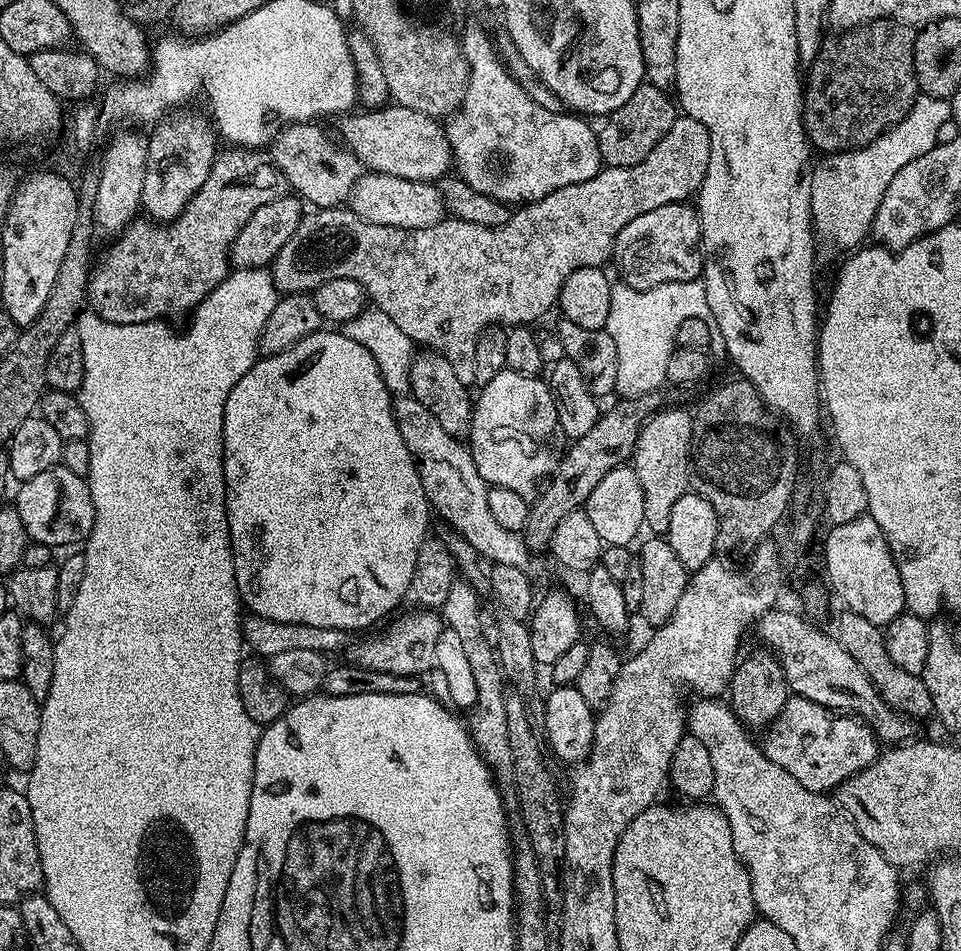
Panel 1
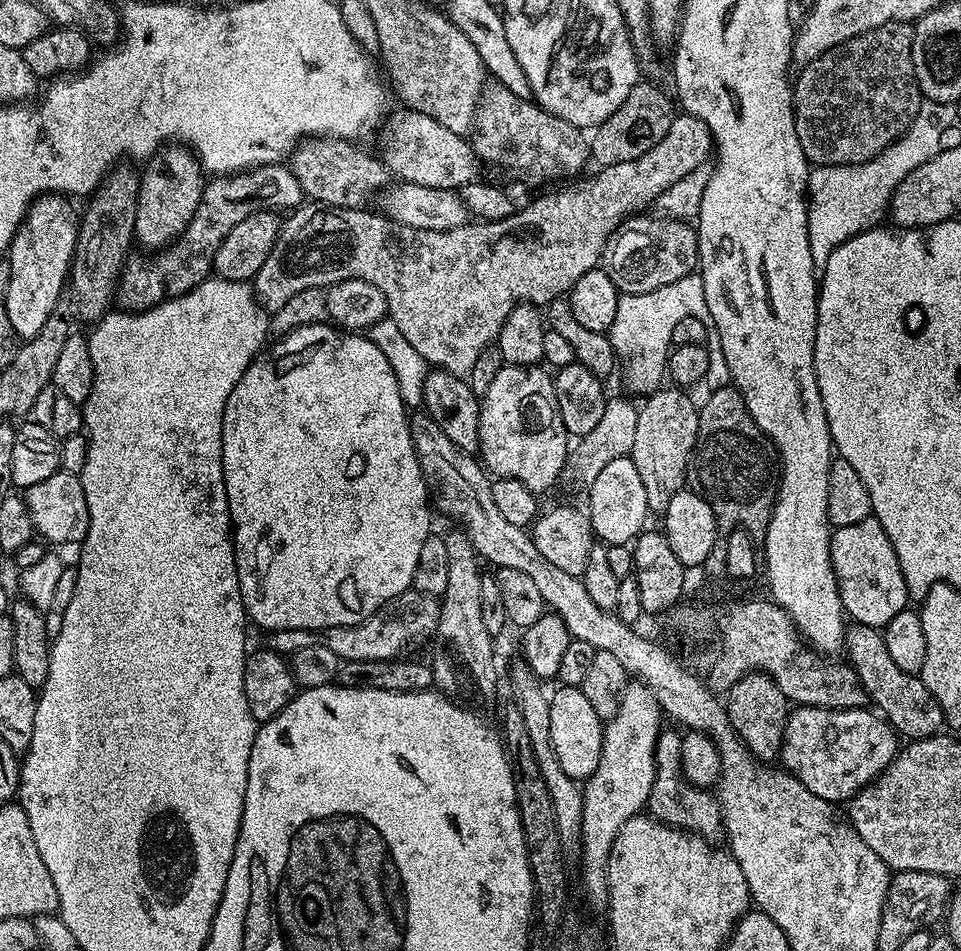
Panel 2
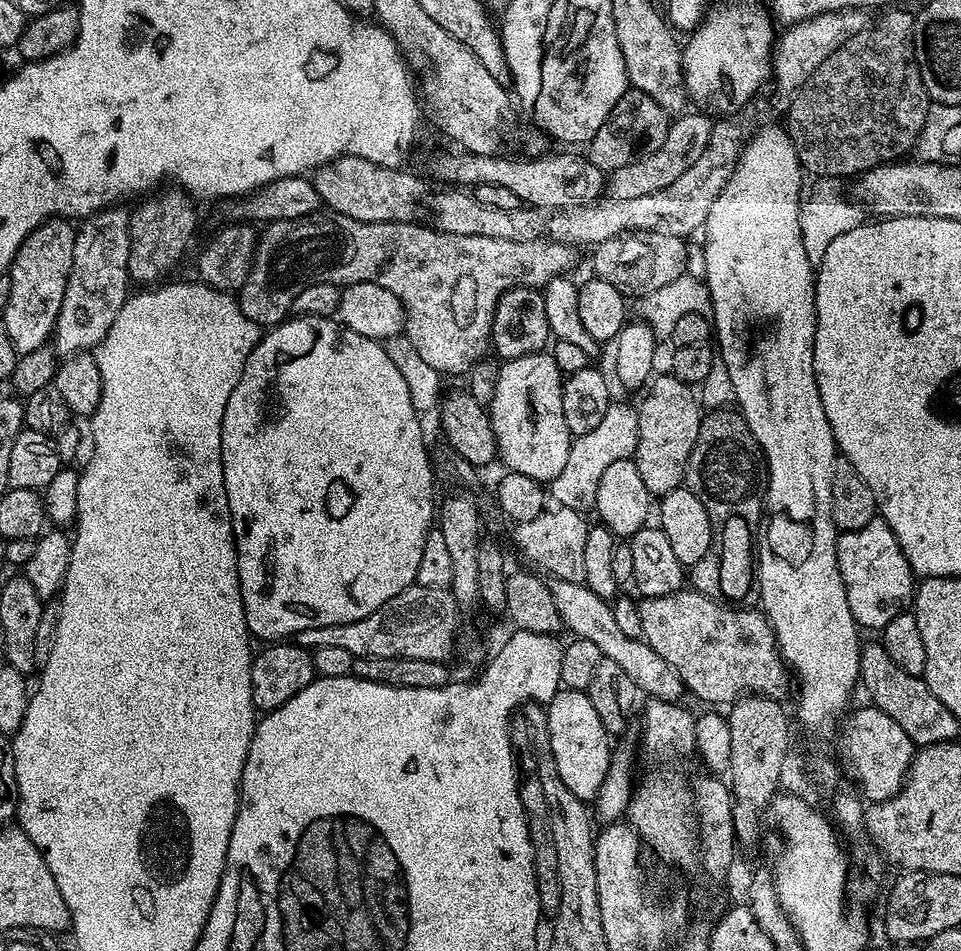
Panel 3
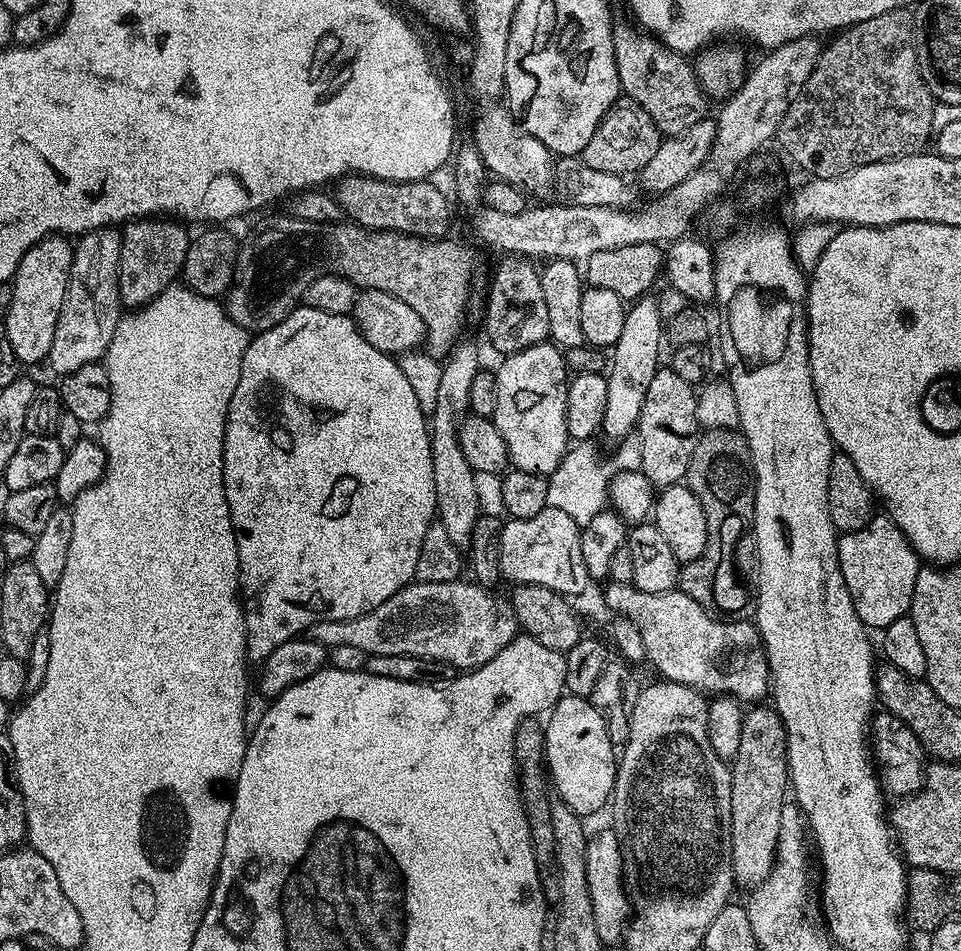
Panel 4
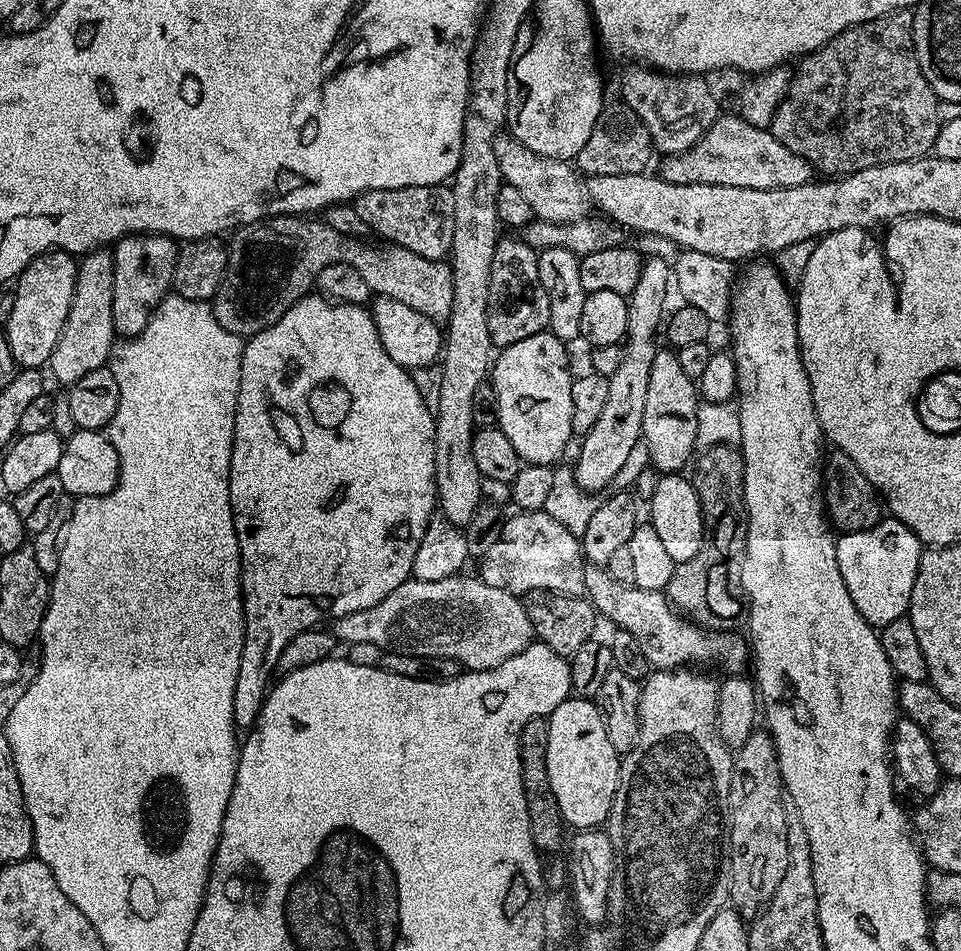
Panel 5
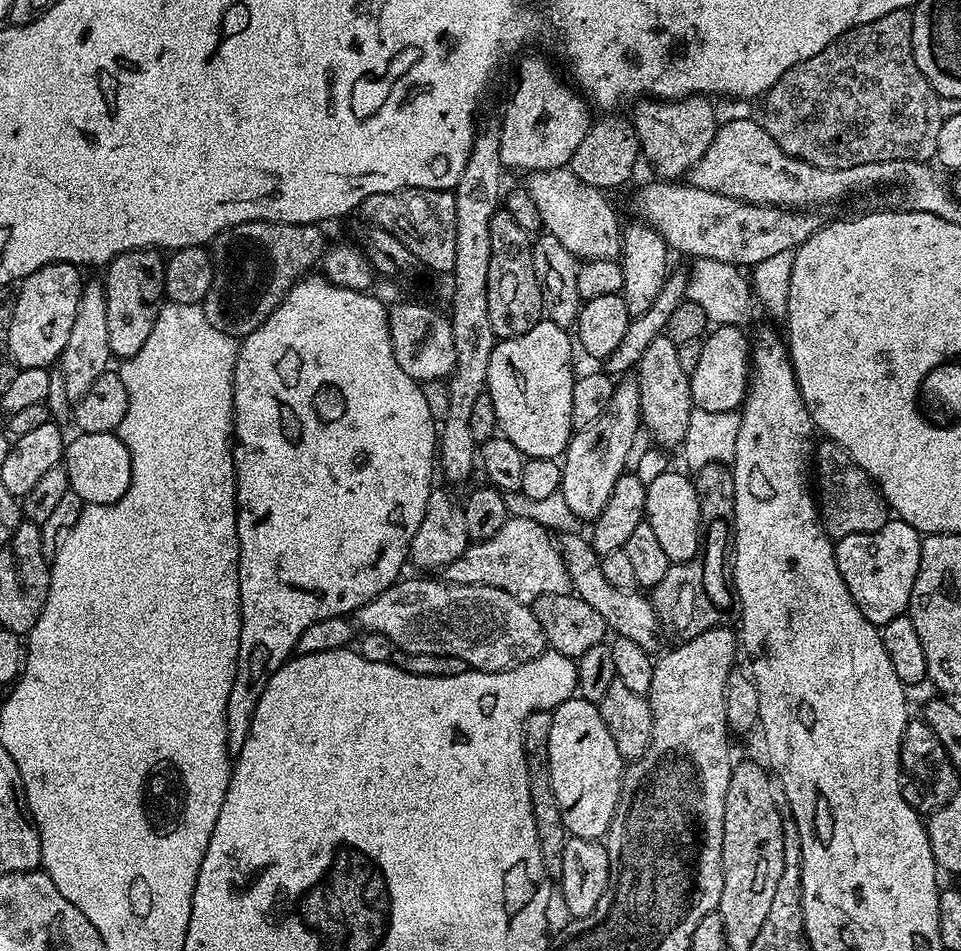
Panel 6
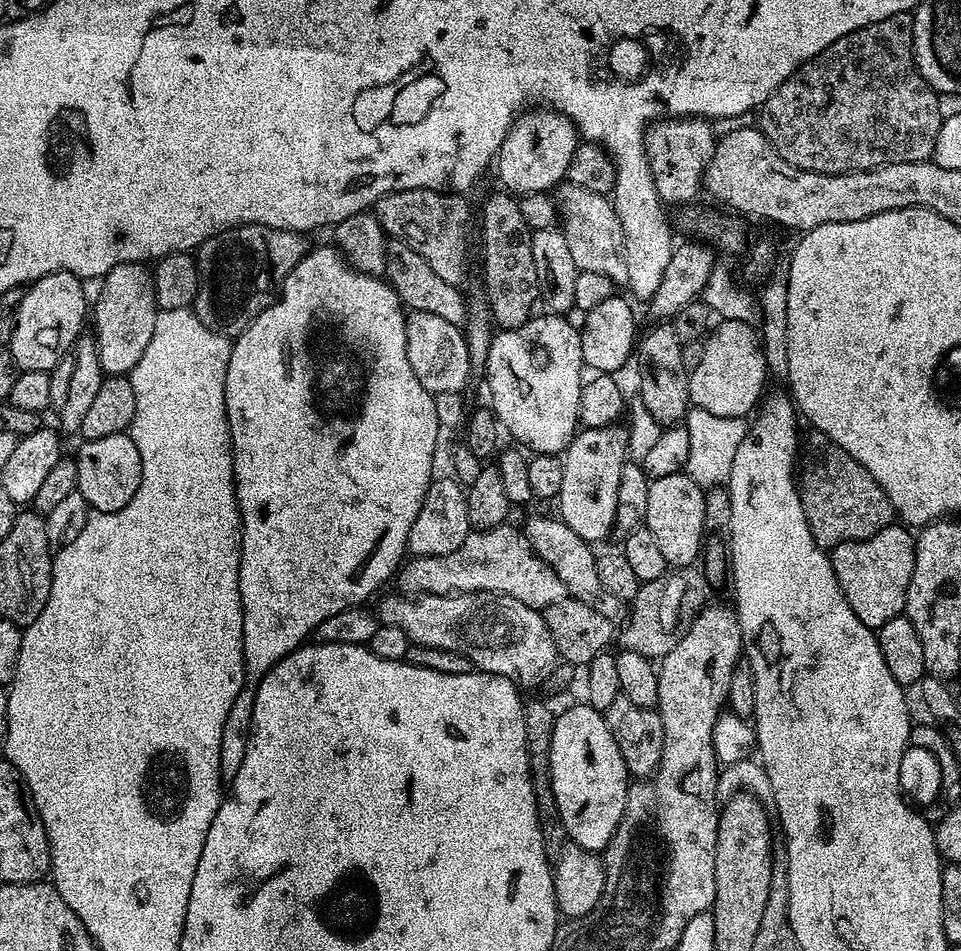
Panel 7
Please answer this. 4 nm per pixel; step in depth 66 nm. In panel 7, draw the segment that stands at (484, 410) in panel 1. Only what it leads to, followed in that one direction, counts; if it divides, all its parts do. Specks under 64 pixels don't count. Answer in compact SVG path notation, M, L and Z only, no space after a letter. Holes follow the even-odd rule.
M564 314L533 315L522 326L497 331L490 342L490 354L486 365L488 392L492 395L490 407L500 422L501 429L513 436L517 445L532 454L560 454L578 431L580 415L580 368L585 367L582 358L582 342L579 327L568 321Z

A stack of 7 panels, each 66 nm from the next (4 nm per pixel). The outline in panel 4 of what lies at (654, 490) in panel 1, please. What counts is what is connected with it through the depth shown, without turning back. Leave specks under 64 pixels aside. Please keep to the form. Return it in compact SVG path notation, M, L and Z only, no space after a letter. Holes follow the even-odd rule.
M671 366L657 368L650 390L646 390L646 402L642 402L642 414L638 425L642 460L639 471L657 489L681 483L687 477L694 446L702 435L702 427L695 413L697 389L688 384Z

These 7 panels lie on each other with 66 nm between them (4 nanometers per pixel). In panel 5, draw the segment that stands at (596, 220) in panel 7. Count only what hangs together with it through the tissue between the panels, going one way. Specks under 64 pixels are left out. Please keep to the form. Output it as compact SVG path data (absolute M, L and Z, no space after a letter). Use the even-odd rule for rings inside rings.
M501 134L494 142L494 154L498 158L503 183L516 187L530 202L533 217L551 224L569 224L589 215L588 190L581 173L569 161L546 158L526 150L511 134Z

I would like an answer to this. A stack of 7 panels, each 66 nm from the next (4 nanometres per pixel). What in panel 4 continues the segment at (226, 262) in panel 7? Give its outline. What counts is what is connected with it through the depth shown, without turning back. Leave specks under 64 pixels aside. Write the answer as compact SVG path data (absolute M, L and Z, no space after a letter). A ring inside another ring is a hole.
M276 216L269 224L262 225L239 249L238 267L234 272L232 287L226 293L230 319L238 322L238 326L242 326L250 334L265 332L278 326L282 318L286 318L298 307L310 282L320 276L344 276L354 282L357 289L386 290L386 294L402 298L402 302L406 302L406 306L411 306L418 313L418 318L422 318L428 355L447 357L452 347L461 339L460 331L464 328L464 291L467 290L468 279L472 276L472 252L466 245L459 244L453 238L423 240L401 232L379 232L361 228L351 222L323 224L288 216Z

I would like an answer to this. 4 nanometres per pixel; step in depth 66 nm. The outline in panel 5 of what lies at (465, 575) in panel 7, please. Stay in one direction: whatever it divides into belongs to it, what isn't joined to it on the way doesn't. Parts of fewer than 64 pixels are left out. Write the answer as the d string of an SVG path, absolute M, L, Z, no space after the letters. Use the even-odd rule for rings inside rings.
M543 510L517 511L515 515L505 519L498 542L494 542L494 546L479 557L480 580L486 582L486 586L498 586L498 590L506 590L519 597L530 592L584 596L586 561L578 537Z

